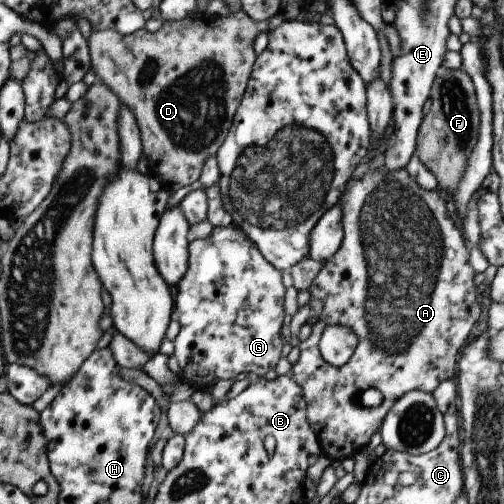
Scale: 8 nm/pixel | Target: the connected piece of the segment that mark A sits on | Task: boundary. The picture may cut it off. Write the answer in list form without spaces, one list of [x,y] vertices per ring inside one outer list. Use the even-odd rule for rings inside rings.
[[[384,163],[378,168],[369,170],[361,179],[348,183],[348,188],[341,201],[344,231],[342,244],[338,252],[335,252],[333,258],[323,263],[323,267],[320,269],[318,276],[316,276],[314,282],[312,282],[312,286],[309,288],[312,297],[314,296],[314,298],[320,298],[320,300],[322,300],[323,310],[318,321],[313,325],[310,336],[305,341],[300,342],[300,357],[291,370],[291,378],[302,387],[303,397],[307,402],[307,419],[319,440],[321,453],[328,456],[328,458],[336,464],[346,458],[354,457],[368,444],[368,442],[370,442],[372,434],[381,428],[384,417],[388,414],[394,402],[401,396],[416,389],[432,393],[435,388],[438,388],[438,385],[442,381],[456,376],[457,360],[458,356],[461,354],[461,348],[464,346],[464,342],[468,340],[470,330],[474,328],[474,323],[477,322],[478,318],[480,318],[480,314],[482,314],[480,305],[476,301],[476,293],[478,291],[474,283],[474,276],[476,276],[476,273],[474,269],[472,269],[470,263],[468,263],[469,250],[466,246],[467,241],[463,232],[456,227],[456,224],[450,219],[450,216],[448,216],[448,208],[446,208],[445,201],[444,198],[441,198],[438,191],[423,189],[410,176],[410,173],[406,169],[391,171],[385,167]],[[328,325],[347,326],[358,336],[359,343],[352,358],[341,367],[328,364],[319,351],[319,342],[323,330]],[[368,388],[375,388],[382,393],[383,399],[380,406],[376,406],[376,408],[364,408],[364,406],[360,404],[360,396],[362,396],[362,392],[368,390]]]

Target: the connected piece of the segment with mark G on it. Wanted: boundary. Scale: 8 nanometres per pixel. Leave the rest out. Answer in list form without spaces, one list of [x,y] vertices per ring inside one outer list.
[[[234,224],[213,227],[208,238],[191,239],[186,272],[173,292],[174,319],[180,324],[180,331],[173,341],[173,355],[180,366],[176,376],[180,382],[189,384],[194,391],[206,392],[218,380],[228,380],[248,372],[264,377],[268,370],[277,367],[284,343],[280,332],[284,330],[286,288],[282,285],[281,276],[282,272],[273,267],[252,240]]]

